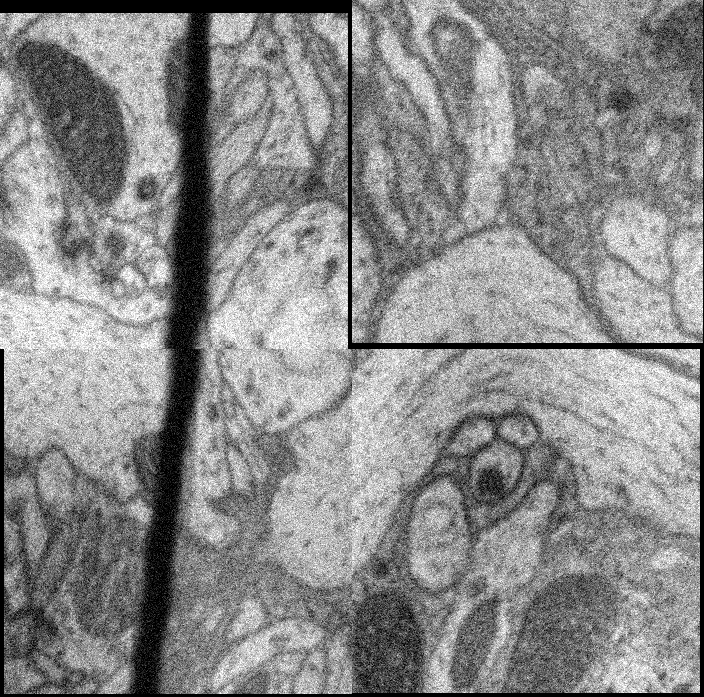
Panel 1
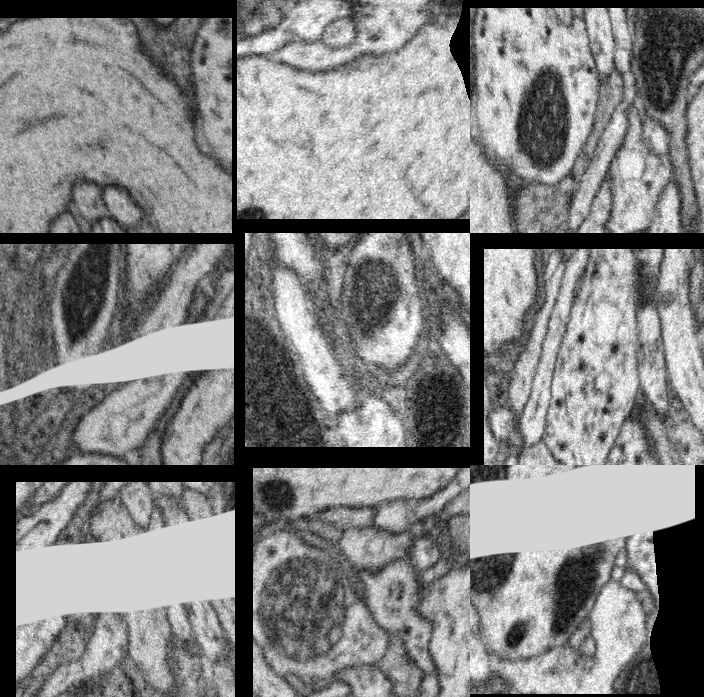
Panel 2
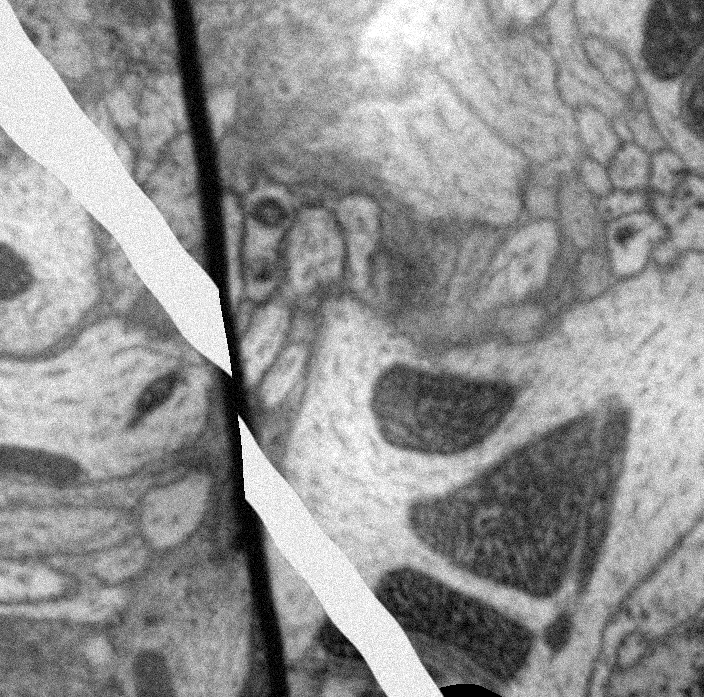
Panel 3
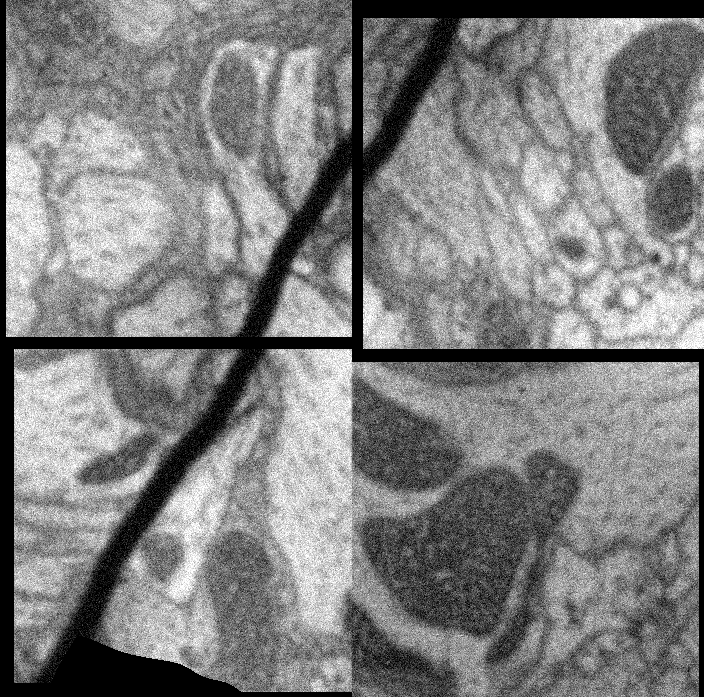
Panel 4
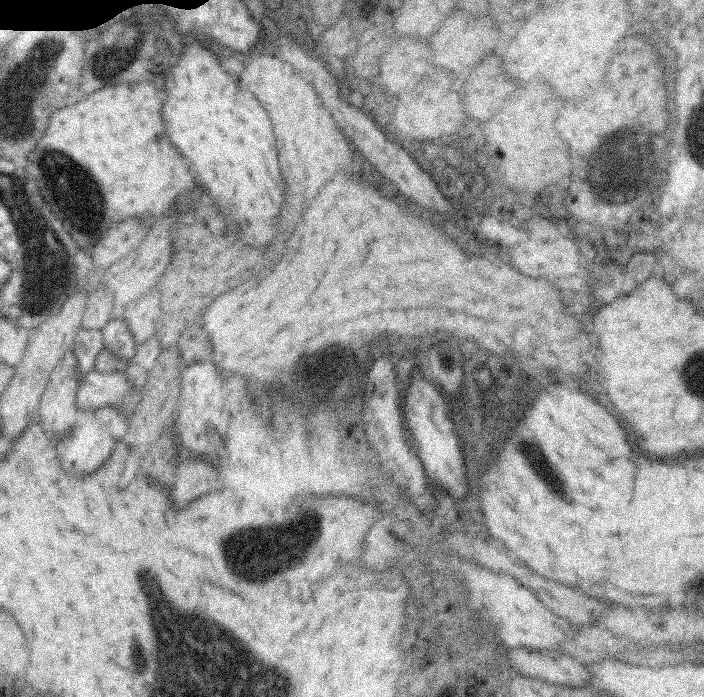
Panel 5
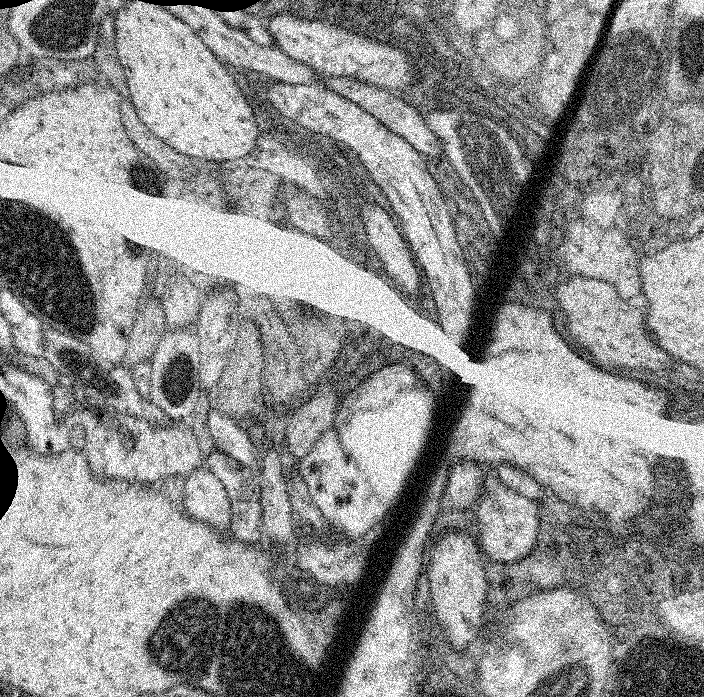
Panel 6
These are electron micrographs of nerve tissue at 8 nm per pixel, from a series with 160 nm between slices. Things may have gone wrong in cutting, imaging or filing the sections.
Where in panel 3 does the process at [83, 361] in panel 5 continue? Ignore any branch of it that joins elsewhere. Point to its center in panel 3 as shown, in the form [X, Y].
[669, 170]

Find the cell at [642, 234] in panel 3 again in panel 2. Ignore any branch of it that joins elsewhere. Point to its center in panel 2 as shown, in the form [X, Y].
[686, 369]

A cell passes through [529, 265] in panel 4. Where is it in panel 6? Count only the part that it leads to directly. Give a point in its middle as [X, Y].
[236, 386]

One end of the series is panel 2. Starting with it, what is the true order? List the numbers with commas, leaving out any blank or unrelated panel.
2, 1, 6, 4, 3, 5

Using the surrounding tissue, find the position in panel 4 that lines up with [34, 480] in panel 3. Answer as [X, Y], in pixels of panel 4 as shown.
[34, 499]

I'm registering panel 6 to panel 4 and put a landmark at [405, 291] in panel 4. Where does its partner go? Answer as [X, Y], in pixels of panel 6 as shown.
[330, 426]

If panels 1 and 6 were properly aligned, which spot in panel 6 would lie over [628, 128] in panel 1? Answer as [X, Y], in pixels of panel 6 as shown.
[592, 167]

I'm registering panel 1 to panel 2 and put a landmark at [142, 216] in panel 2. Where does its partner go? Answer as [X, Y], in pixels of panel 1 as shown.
[459, 454]

